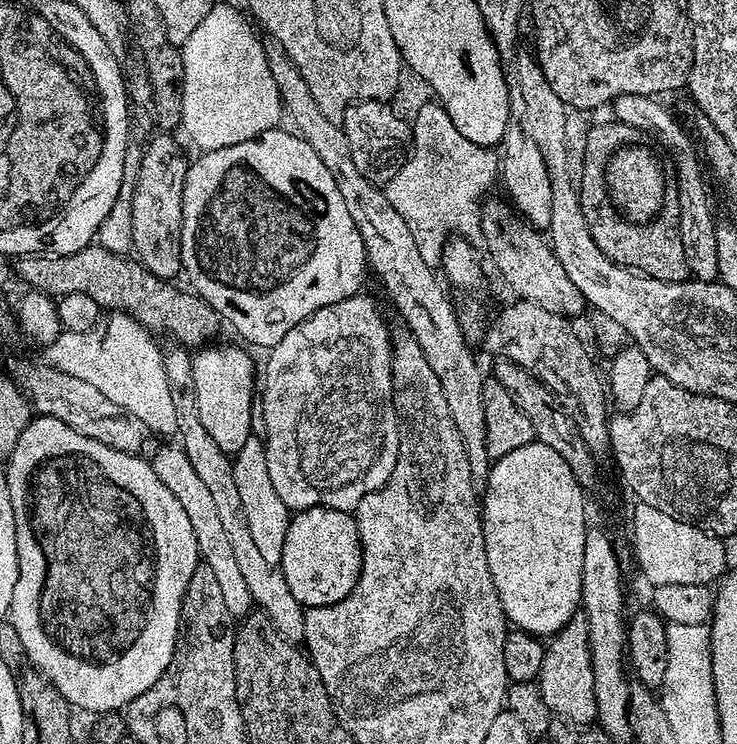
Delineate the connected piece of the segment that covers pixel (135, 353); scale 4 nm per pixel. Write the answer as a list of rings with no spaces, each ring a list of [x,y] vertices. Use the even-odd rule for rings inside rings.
[[[113,311],[105,315],[91,332],[61,331],[58,339],[47,345],[46,360],[51,367],[91,384],[112,380],[106,384],[106,391],[117,409],[137,416],[149,433],[171,437],[176,430],[176,415],[170,398],[170,386],[166,386],[162,348],[152,340],[155,340],[153,333],[141,326],[133,316]],[[120,375],[129,376],[132,381],[120,388],[116,381]]]

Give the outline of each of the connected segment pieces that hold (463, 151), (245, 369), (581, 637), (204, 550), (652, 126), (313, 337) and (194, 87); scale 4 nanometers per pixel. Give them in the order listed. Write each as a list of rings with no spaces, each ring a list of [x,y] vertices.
[[[454,130],[449,131],[449,136],[445,138],[444,148],[441,152],[432,150],[420,150],[410,158],[405,159],[402,170],[394,174],[394,178],[386,185],[388,200],[402,214],[402,218],[410,226],[414,234],[414,242],[418,242],[418,251],[422,258],[433,266],[439,265],[444,259],[444,245],[448,243],[453,234],[468,238],[480,231],[480,204],[482,195],[488,188],[488,180],[497,179],[498,160],[491,155],[491,151],[476,147],[470,144],[462,134]]]
[[[218,345],[205,347],[193,357],[195,394],[198,396],[198,416],[202,426],[209,431],[210,438],[218,443],[219,448],[232,456],[240,452],[243,443],[252,438],[254,366],[242,349]]]
[[[584,615],[572,616],[570,622],[566,622],[566,626],[562,626],[562,630],[547,641],[538,677],[540,697],[548,711],[580,726],[596,720],[594,672],[588,638],[588,623]]]
[[[160,448],[153,456],[150,456],[150,463],[154,474],[162,478],[162,486],[182,502],[182,510],[186,510],[186,519],[190,522],[190,530],[194,530],[194,538],[198,542],[200,559],[206,566],[210,566],[216,575],[218,586],[222,590],[222,599],[226,602],[226,610],[234,618],[243,618],[253,611],[252,595],[250,586],[246,586],[246,578],[242,578],[242,569],[238,561],[234,559],[234,549],[230,547],[230,537],[226,535],[218,506],[214,497],[210,494],[209,488],[202,483],[202,477],[194,471],[190,458],[186,458],[183,448]]]
[[[622,94],[611,101],[611,114],[621,124],[632,128],[637,133],[645,132],[652,140],[657,140],[664,147],[666,155],[672,159],[672,168],[676,171],[674,180],[674,200],[678,205],[678,234],[682,238],[682,250],[686,250],[686,266],[689,273],[697,280],[715,281],[718,277],[718,242],[716,241],[717,217],[712,217],[712,208],[708,205],[708,192],[700,170],[702,160],[698,148],[688,141],[688,134],[683,126],[660,105],[655,96],[646,94]]]
[[[364,295],[322,306],[267,353],[264,401],[258,404],[259,415],[264,415],[266,470],[270,470],[278,498],[290,510],[317,507],[352,512],[366,494],[377,492],[388,481],[398,462],[400,427],[392,403],[394,336],[388,333],[388,324],[375,302]]]
[[[213,3],[210,14],[186,38],[184,53],[184,89],[182,90],[182,114],[180,124],[197,144],[197,149],[213,152],[238,142],[254,140],[266,130],[277,127],[282,120],[282,105],[278,86],[274,86],[274,74],[266,62],[264,44],[252,33],[253,25],[244,21],[245,13],[232,4]]]

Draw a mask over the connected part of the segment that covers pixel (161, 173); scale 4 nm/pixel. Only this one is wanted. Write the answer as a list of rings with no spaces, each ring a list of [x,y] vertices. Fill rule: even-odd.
[[[156,134],[144,148],[132,194],[132,246],[135,259],[159,280],[175,281],[182,272],[182,186],[190,163],[172,134]]]

